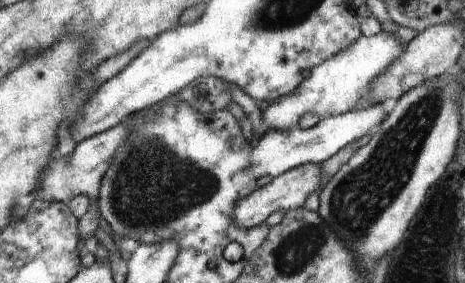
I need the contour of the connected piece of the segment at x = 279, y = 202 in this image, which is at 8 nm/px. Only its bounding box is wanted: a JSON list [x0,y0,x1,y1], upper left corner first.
[234,164,322,230]

